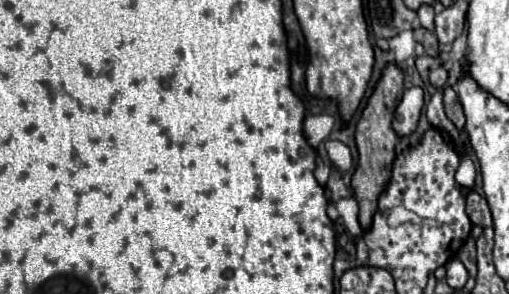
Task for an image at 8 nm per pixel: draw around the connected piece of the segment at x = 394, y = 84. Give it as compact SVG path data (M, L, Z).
M388 64L374 86L374 94L368 98L366 108L356 126L356 146L358 146L358 168L352 176L352 190L354 198L360 208L360 226L366 230L372 224L372 216L378 208L378 196L384 186L390 182L390 168L394 162L394 146L396 146L396 132L392 130L392 114L398 106L398 100L404 92L404 74L396 64Z

